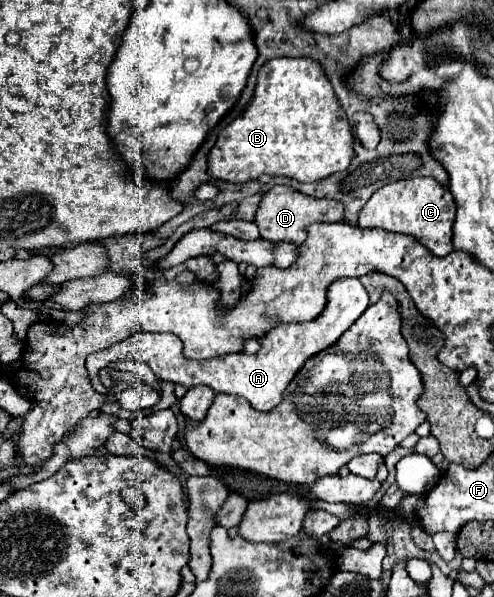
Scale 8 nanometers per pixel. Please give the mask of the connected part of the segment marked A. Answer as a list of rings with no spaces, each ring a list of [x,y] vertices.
[[[338,278],[328,286],[326,306],[324,310],[312,320],[312,322],[294,322],[294,324],[276,324],[272,330],[262,334],[258,340],[258,352],[246,354],[222,354],[208,360],[192,360],[184,358],[184,344],[176,334],[150,334],[150,332],[138,332],[102,352],[90,354],[86,360],[86,368],[90,374],[90,380],[94,388],[98,388],[98,370],[110,366],[118,360],[140,360],[146,362],[152,372],[160,380],[170,380],[174,384],[184,384],[186,388],[192,386],[210,386],[216,392],[222,394],[234,394],[242,396],[250,402],[256,410],[272,410],[280,404],[282,392],[294,378],[294,374],[302,368],[302,364],[316,352],[332,346],[352,324],[354,320],[368,308],[368,292],[364,290],[362,282],[358,278]]]

